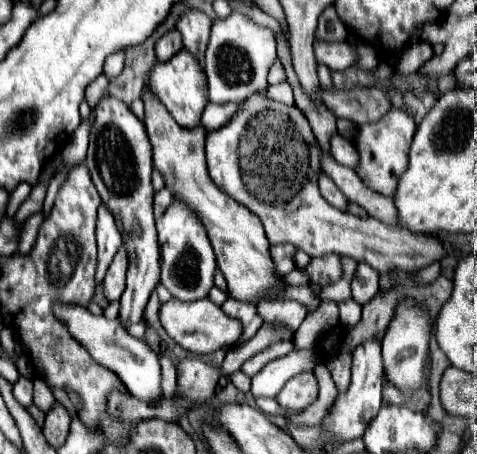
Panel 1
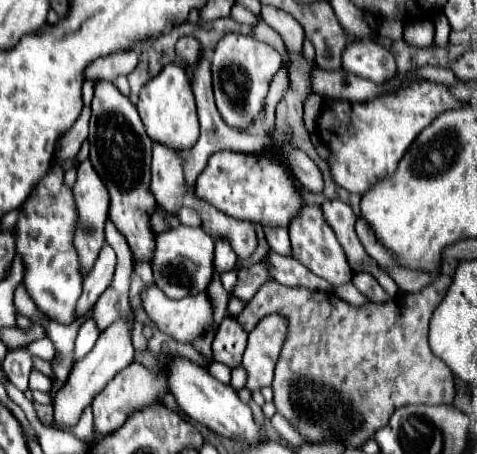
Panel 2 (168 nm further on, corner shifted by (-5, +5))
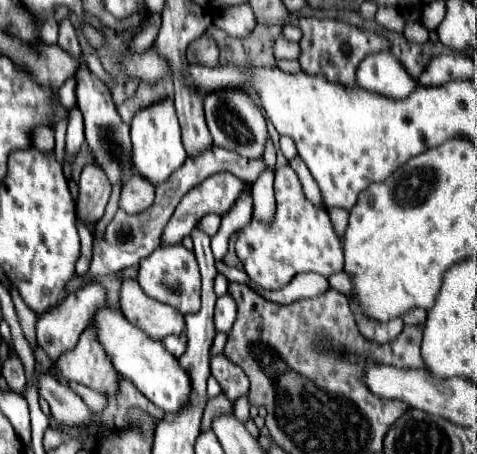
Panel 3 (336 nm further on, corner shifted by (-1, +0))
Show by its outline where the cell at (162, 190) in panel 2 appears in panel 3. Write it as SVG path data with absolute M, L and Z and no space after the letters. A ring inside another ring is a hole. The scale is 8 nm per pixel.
M133 176L123 188L119 206L129 214L145 212L153 204L153 196L155 196L153 184L149 184L149 180L141 180L141 176Z

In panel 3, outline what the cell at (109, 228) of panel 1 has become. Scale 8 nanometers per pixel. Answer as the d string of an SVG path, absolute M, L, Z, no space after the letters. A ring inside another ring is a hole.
M89 282L89 284L81 286L79 290L71 292L53 310L39 316L39 320L37 320L37 342L51 356L51 360L57 360L61 356L61 352L65 352L77 344L81 330L89 324L89 320L93 318L97 308L105 306L105 296L107 296L107 290L101 282Z

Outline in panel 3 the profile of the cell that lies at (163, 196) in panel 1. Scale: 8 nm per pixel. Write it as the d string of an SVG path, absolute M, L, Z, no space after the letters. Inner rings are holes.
M207 214L199 220L197 228L201 228L201 232L205 232L207 236L213 236L219 230L219 222L221 222L221 218L217 214Z

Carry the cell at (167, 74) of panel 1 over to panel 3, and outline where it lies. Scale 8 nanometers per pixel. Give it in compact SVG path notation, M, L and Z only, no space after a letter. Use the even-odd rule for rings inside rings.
M171 98L159 100L159 104L137 110L137 114L131 120L131 140L133 140L133 166L141 176L145 176L153 184L161 184L163 180L167 180L167 176L175 172L187 158L181 140L181 126Z

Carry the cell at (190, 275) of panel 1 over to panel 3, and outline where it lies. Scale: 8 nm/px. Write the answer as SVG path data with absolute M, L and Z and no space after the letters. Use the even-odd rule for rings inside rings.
M171 244L171 246L161 246L153 254L149 254L145 260L139 264L139 276L137 282L141 284L143 292L159 300L163 304L175 306L181 314L187 312L197 312L199 310L199 296L201 296L201 274L197 268L197 258L193 256L191 250L187 250L183 244Z

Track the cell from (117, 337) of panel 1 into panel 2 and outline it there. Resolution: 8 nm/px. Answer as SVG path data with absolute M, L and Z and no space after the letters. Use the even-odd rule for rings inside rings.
M51 167L45 177L33 187L29 199L21 205L15 223L15 251L23 261L23 285L37 309L49 319L71 325L73 307L81 297L83 273L77 251L73 247L73 233L77 225L77 207L73 201L73 189L65 185L63 169Z

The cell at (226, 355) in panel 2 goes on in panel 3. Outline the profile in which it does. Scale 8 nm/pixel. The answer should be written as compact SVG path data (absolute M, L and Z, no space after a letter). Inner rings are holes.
M215 354L211 358L211 374L217 378L231 402L235 402L235 398L241 394L247 394L249 390L249 378L245 376L245 372L241 372L241 368L237 368L237 364L229 362L225 354Z

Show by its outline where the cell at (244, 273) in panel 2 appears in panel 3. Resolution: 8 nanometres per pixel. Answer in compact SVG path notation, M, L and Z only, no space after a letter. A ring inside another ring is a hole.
M227 292L217 300L217 306L215 306L215 330L229 332L235 322L235 316L237 316L237 302Z

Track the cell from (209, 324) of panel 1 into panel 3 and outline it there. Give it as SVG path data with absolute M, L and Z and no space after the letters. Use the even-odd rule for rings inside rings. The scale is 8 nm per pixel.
M125 280L121 286L121 310L123 316L149 338L163 340L169 334L185 332L185 318L177 308L161 304L141 290L137 280Z

